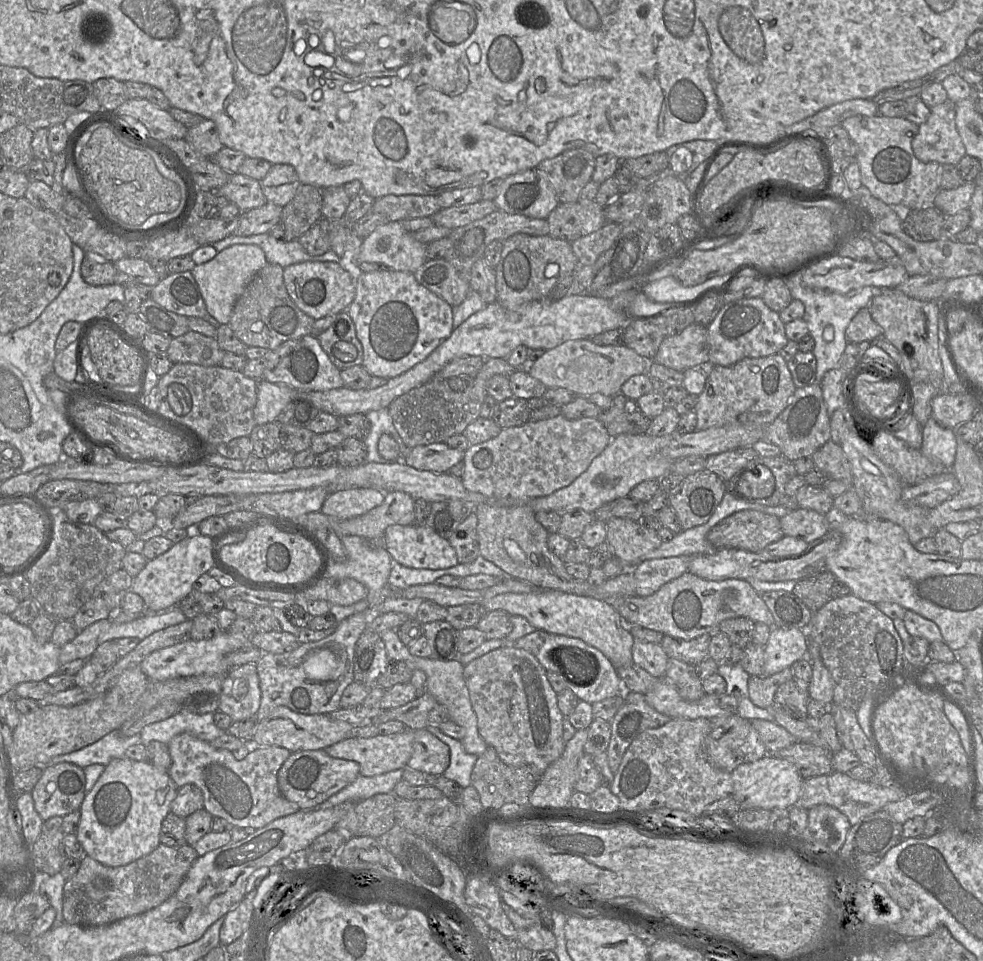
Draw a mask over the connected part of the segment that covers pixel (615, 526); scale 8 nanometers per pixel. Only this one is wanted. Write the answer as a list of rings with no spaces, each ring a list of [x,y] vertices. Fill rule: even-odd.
[[[613,518],[606,523],[606,542],[614,557],[624,565],[637,565],[642,557],[661,545],[657,531],[646,527],[642,521]]]

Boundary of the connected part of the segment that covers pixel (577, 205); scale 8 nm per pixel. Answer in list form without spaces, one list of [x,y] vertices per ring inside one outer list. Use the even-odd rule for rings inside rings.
[[[596,201],[559,203],[546,219],[549,235],[569,243],[602,228],[607,220]]]

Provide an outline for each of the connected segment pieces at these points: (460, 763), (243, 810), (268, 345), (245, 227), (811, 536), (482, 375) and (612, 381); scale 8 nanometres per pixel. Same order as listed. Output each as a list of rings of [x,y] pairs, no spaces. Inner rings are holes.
[[[429,724],[427,729],[450,749],[450,764],[443,776],[457,782],[462,788],[467,788],[471,785],[471,774],[478,756],[467,753],[460,740],[444,734],[438,725]]]
[[[188,733],[174,736],[167,744],[171,757],[168,771],[175,785],[180,788],[194,784],[203,794],[204,809],[213,817],[223,818],[234,827],[260,829],[277,818],[296,813],[300,810],[295,802],[287,800],[280,792],[277,775],[291,752],[279,746],[252,746],[248,755],[238,761],[231,751],[215,748],[210,744]]]
[[[268,263],[254,276],[237,299],[229,325],[235,335],[248,347],[275,350],[288,340],[311,335],[315,321],[289,296],[284,282],[284,268],[278,264]]]
[[[266,203],[260,208],[248,211],[241,211],[238,228],[232,235],[251,236],[268,233],[280,222],[282,211],[283,207],[273,203]]]
[[[796,508],[780,518],[780,525],[784,536],[812,543],[830,531],[830,517],[814,510]]]
[[[488,358],[475,375],[473,385],[464,391],[452,390],[447,380],[430,379],[394,399],[387,408],[397,432],[409,448],[444,443],[449,437],[462,434],[471,422],[480,417],[482,404],[488,395],[489,380],[495,375],[509,377],[516,370],[506,358]]]
[[[579,339],[579,340],[569,340],[566,341],[555,348],[545,350],[545,353],[537,359],[533,364],[529,364],[527,368],[528,373],[533,377],[542,382],[547,388],[565,388],[572,392],[575,396],[585,396],[588,397],[594,393],[601,393],[606,396],[614,397],[621,391],[622,385],[632,376],[639,375],[639,374],[647,374],[647,369],[649,366],[649,362],[653,360],[647,360],[646,358],[637,354],[633,349],[627,347],[626,345],[598,345],[592,341],[592,339]]]

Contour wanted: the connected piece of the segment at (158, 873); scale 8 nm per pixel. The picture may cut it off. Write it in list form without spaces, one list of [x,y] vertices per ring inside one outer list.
[[[160,843],[148,855],[119,867],[103,865],[87,855],[76,874],[64,885],[64,921],[94,927],[153,909],[176,892],[197,857],[194,847],[188,843],[180,847]]]

